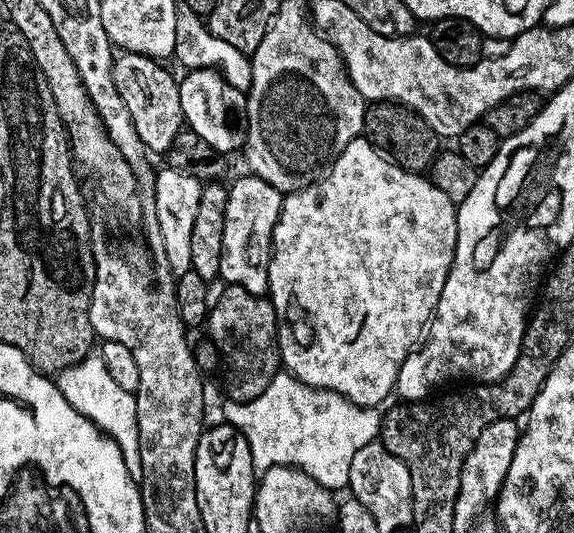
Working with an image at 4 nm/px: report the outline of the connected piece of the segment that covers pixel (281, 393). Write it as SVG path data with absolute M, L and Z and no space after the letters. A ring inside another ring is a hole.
M290 373L275 375L269 389L265 389L265 393L261 393L256 399L231 397L228 400L226 418L242 428L253 453L256 472L268 471L270 467L296 467L332 493L339 493L342 487L344 490L348 486L353 456L360 449L365 449L365 445L376 442L381 435L381 415L376 408L358 407L336 391L322 391L319 387L310 387Z

